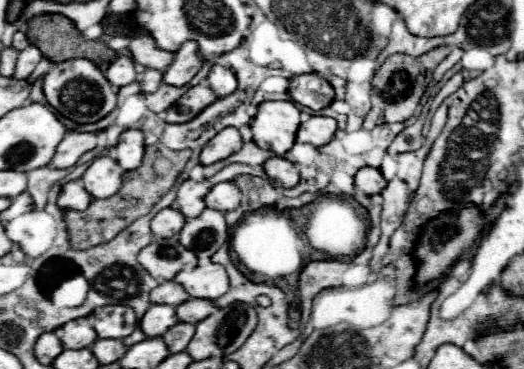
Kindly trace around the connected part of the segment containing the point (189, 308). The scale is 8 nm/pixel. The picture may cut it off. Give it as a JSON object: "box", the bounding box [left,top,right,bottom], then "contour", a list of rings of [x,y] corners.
{"box":[176,299,216,325],"contour":[[[188,299],[188,301],[184,301],[182,305],[176,307],[176,315],[178,315],[180,321],[196,325],[198,321],[206,319],[208,315],[212,315],[214,309],[216,307],[214,307],[212,301],[206,301],[206,299]]]}

